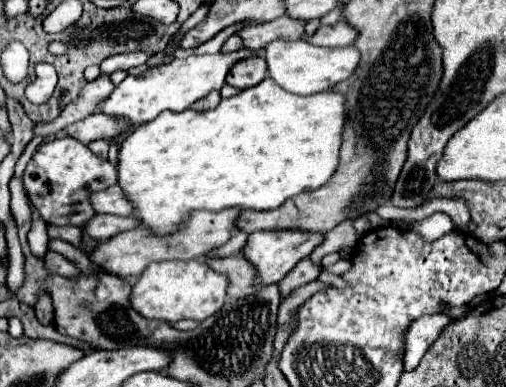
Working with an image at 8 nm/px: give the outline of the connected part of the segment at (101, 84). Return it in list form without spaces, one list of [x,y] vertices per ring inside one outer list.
[[[101,74],[99,78],[87,82],[83,86],[83,90],[79,92],[79,96],[75,100],[71,100],[59,114],[59,118],[55,118],[49,124],[37,124],[35,126],[35,134],[43,134],[43,136],[51,136],[51,134],[61,134],[63,126],[69,126],[73,122],[79,122],[81,118],[85,118],[87,114],[93,114],[97,110],[97,104],[101,100],[105,100],[111,92],[113,92],[113,82],[109,78],[109,74]]]

